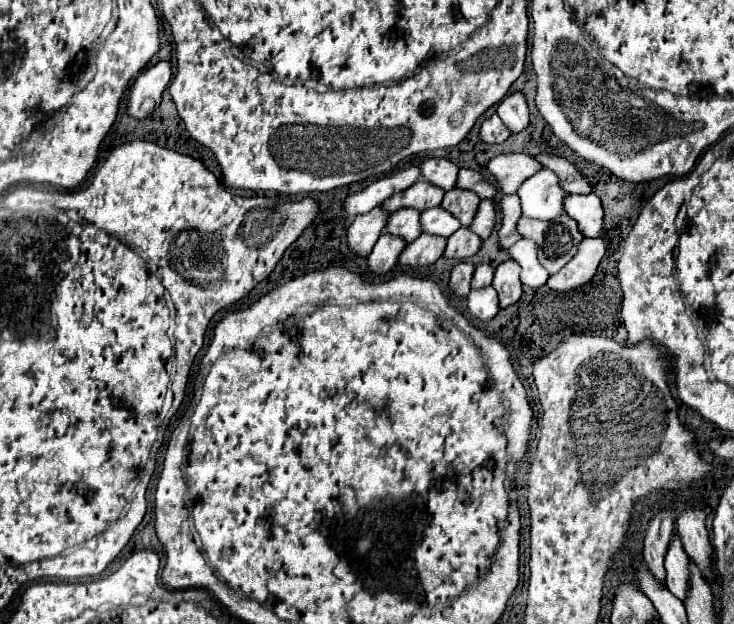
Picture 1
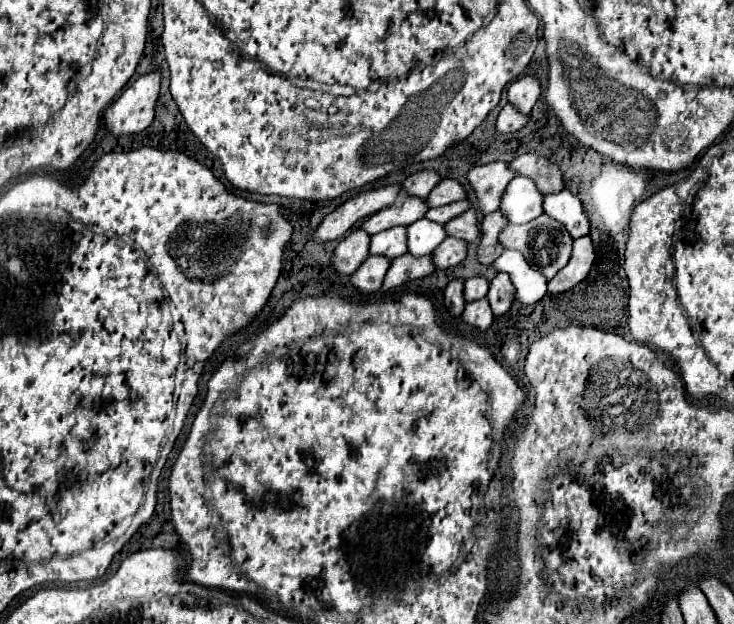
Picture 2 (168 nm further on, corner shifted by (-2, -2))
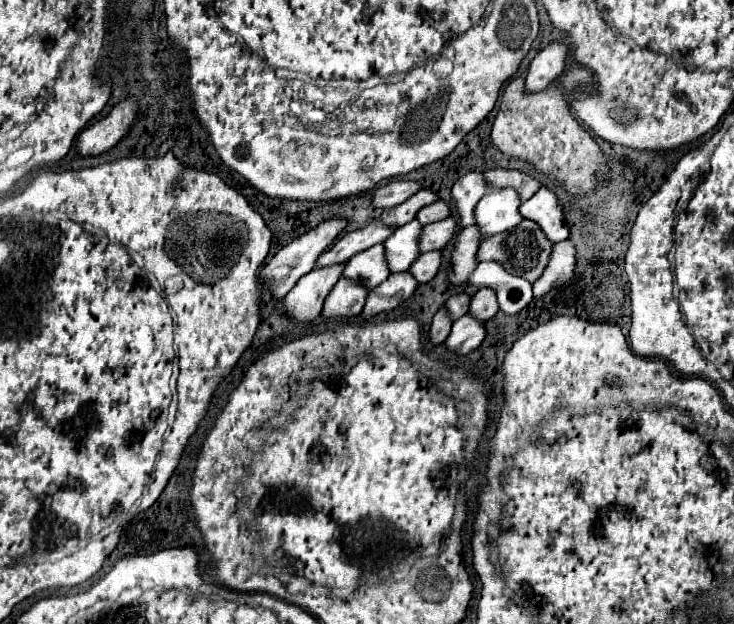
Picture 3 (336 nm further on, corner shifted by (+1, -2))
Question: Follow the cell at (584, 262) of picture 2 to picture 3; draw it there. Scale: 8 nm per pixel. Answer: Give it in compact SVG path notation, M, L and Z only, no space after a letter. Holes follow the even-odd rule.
M570 240L554 244L552 258L550 258L542 278L534 282L534 296L540 298L548 290L552 290L560 284L566 284L572 278L574 268L576 268L576 248L574 248L574 244Z

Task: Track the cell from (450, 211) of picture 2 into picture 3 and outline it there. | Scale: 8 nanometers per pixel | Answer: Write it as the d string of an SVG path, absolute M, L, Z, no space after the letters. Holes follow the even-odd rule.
M438 200L438 202L430 204L430 206L424 206L424 208L418 212L416 220L418 220L422 226L426 226L426 224L432 224L432 222L444 220L444 218L448 218L448 216L450 216L450 206L448 206L444 200Z

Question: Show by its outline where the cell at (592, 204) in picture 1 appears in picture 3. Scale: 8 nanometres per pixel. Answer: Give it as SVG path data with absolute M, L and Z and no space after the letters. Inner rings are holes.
M540 188L530 200L520 206L524 218L534 220L552 242L562 242L570 236L564 210L558 202L558 196L550 188Z

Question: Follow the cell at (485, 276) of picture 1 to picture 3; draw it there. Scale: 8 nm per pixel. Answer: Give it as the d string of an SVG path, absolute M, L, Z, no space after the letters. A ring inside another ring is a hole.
M458 292L458 294L452 294L452 296L448 298L446 308L448 308L448 314L452 314L452 320L468 314L470 300L472 300L472 296L466 294L466 292Z

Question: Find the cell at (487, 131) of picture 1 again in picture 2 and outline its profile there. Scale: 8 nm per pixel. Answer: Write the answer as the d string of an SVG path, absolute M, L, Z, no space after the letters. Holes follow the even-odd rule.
M507 104L507 106L499 112L497 130L503 132L503 134L509 134L509 132L515 132L515 130L521 130L529 120L531 120L529 114L519 114L519 110L515 110L515 106L509 106L509 104Z

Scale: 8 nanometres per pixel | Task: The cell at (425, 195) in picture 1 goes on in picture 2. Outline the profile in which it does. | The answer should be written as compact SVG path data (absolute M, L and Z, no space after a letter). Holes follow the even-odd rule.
M407 196L403 202L399 204L393 204L389 208L383 208L379 212L375 212L373 216L369 216L361 228L369 234L369 236L375 236L383 230L389 230L393 226L409 226L413 224L415 220L423 218L423 214L427 212L427 202L421 200L421 198L415 198L415 196Z

